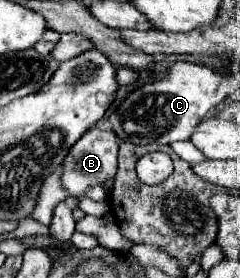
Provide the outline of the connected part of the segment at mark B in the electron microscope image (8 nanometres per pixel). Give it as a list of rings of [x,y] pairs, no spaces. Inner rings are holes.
[[[93,127],[89,131],[85,131],[85,135],[73,145],[73,149],[69,149],[65,161],[63,161],[63,175],[61,175],[61,183],[63,189],[69,193],[69,197],[75,197],[77,201],[85,199],[85,191],[89,187],[95,185],[103,185],[109,179],[115,179],[117,173],[117,137],[111,131]]]

